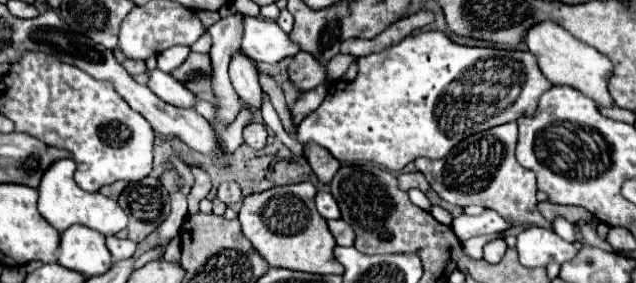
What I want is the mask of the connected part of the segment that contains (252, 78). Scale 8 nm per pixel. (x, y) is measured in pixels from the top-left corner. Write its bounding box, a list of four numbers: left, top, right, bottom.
[229,51,263,111]

